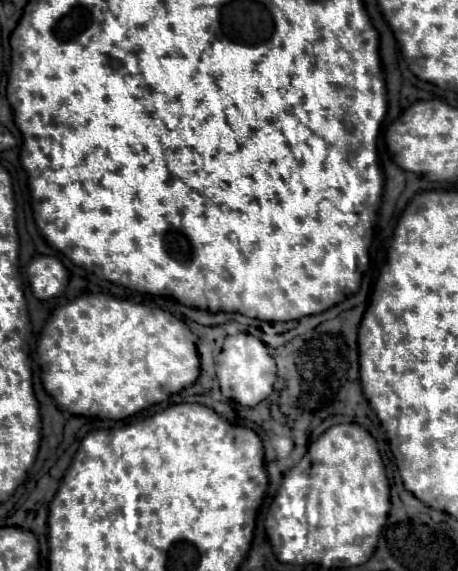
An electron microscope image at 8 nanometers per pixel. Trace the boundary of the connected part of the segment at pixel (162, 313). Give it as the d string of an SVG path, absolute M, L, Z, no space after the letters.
M82 294L51 313L38 343L42 384L62 410L76 416L124 420L196 382L200 360L192 330L170 312L106 294Z

